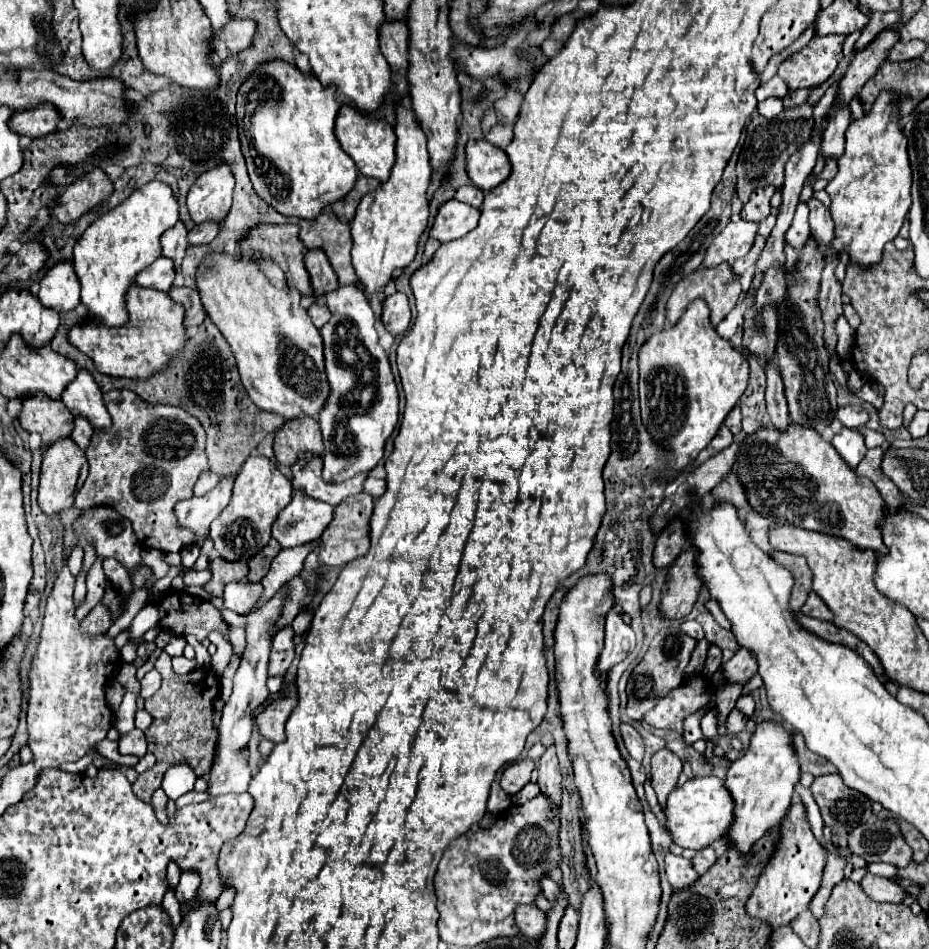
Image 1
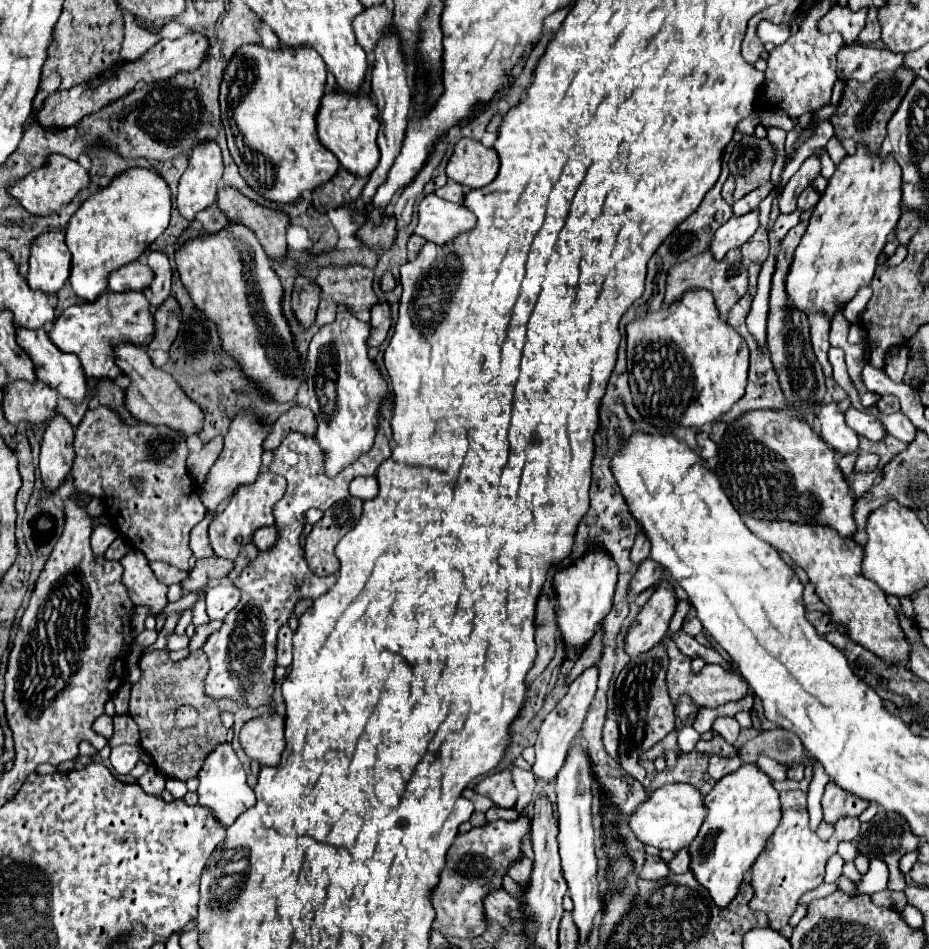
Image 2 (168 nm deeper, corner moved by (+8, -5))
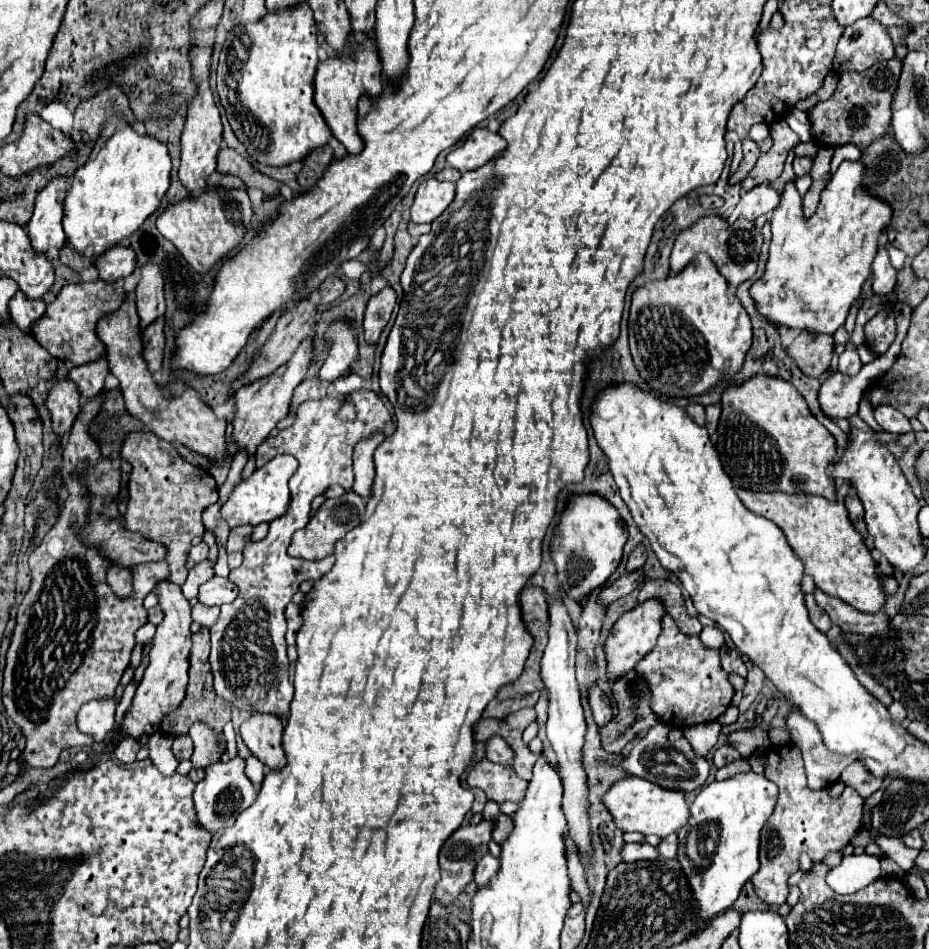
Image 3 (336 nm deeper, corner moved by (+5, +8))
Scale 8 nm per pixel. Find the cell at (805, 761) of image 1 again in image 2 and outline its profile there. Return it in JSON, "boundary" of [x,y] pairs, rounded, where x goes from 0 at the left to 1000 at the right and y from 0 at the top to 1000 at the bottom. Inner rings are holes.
{"boundary":[[[836,767],[828,771],[819,771],[815,778],[802,782],[795,788],[795,797],[802,805],[815,805],[817,797],[828,797],[845,807],[858,803],[864,807],[873,805],[873,799],[867,795],[867,788],[858,773]]]}

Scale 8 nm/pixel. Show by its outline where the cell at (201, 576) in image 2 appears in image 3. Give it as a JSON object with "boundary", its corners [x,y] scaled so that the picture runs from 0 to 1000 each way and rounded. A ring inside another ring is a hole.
{"boundary":[[[217,570],[217,572],[213,572],[211,576],[207,576],[205,579],[205,585],[202,585],[202,600],[207,600],[211,593],[215,593],[215,591],[222,591],[224,589],[224,574]]]}

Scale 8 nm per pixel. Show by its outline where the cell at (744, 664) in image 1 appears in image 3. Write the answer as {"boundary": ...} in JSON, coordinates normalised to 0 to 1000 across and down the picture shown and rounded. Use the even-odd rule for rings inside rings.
{"boundary":[[[721,648],[713,652],[713,667],[706,682],[689,694],[685,707],[698,715],[702,726],[702,749],[719,766],[736,768],[743,764],[773,758],[786,745],[790,724],[775,701],[773,684],[758,684],[751,671],[736,669]]]}

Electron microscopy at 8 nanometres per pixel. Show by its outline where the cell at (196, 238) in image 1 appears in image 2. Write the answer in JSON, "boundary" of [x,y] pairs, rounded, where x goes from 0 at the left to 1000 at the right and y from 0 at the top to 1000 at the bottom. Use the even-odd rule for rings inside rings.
{"boundary":[[[227,215],[219,223],[212,223],[210,230],[219,236],[219,244],[236,244],[247,234],[247,228],[242,228],[242,223],[238,223],[234,215]]]}

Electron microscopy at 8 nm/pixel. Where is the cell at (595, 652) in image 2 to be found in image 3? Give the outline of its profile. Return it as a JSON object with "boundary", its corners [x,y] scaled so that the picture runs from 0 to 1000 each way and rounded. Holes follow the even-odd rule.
{"boundary":[[[584,726],[581,729],[581,734],[580,734],[579,740],[575,745],[576,750],[577,750],[577,756],[578,756],[577,760],[582,764],[586,764],[590,757],[589,731],[590,731],[589,727]]]}

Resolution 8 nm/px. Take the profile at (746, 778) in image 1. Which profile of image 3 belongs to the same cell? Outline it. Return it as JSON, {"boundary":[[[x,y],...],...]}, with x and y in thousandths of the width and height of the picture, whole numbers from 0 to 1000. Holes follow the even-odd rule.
{"boundary":[[[805,812],[784,819],[781,823],[766,823],[753,831],[747,846],[743,848],[745,861],[741,867],[730,876],[730,907],[741,922],[741,930],[749,943],[753,954],[751,960],[751,977],[756,977],[769,964],[781,960],[792,945],[797,943],[801,930],[816,918],[816,893],[818,893],[818,876],[822,867],[829,863],[837,844],[837,829],[818,815]]]}

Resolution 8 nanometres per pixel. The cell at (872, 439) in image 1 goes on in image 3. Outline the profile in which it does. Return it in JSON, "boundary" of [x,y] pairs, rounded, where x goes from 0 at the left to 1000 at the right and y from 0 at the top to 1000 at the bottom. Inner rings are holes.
{"boundary":[[[911,506],[900,508],[900,528],[876,522],[822,522],[797,515],[794,522],[799,530],[814,543],[833,549],[846,564],[848,574],[863,589],[870,606],[876,608],[878,619],[887,625],[915,635],[928,646],[943,646],[952,642],[954,627],[949,621],[945,593],[941,591],[936,579],[930,574],[928,564],[919,557],[909,534],[909,524],[915,521],[916,510]]]}

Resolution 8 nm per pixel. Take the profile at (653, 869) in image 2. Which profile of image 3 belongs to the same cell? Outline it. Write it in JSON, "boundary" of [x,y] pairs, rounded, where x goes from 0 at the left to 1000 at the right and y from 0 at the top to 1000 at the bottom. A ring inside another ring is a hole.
{"boundary":[[[674,888],[670,897],[670,905],[680,909],[680,907],[702,907],[708,903],[708,895],[698,890],[698,888]]]}

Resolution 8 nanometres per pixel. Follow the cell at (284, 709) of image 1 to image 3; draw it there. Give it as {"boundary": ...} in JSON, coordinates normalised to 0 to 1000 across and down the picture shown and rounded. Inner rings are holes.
{"boundary":[[[276,751],[258,764],[258,774],[265,787],[291,810],[301,810],[308,804],[304,789],[304,770],[304,758],[291,751]]]}

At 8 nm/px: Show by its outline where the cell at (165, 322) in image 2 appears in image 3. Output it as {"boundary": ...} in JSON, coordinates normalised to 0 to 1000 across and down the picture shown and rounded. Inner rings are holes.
{"boundary":[[[170,334],[166,340],[161,340],[155,351],[155,376],[159,380],[159,387],[164,393],[168,393],[174,387],[174,376],[177,376],[177,366],[179,366],[179,357],[177,357],[177,334]]]}

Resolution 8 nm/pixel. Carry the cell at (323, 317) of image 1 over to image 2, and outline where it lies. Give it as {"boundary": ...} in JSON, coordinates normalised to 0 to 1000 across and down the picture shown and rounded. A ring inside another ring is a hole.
{"boundary":[[[346,316],[339,341],[341,344],[350,344],[350,341],[354,341],[354,339],[361,337],[361,331],[363,331],[363,320],[358,316]]]}

